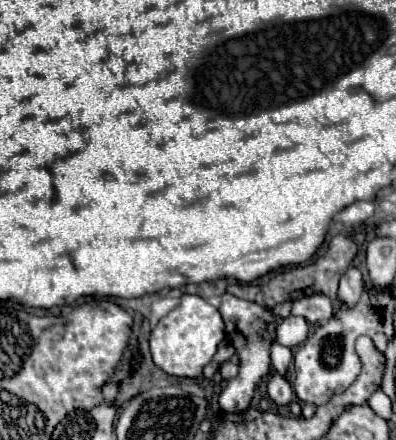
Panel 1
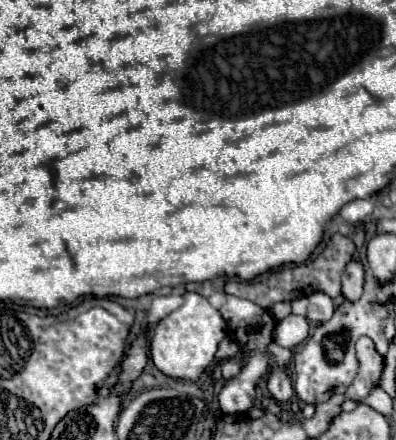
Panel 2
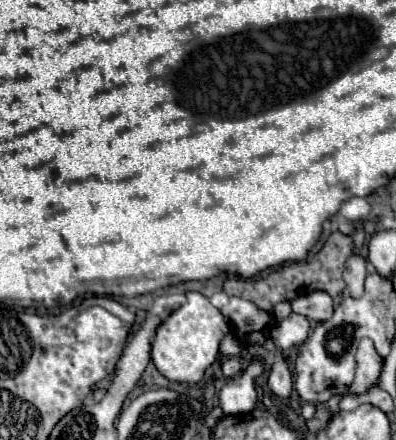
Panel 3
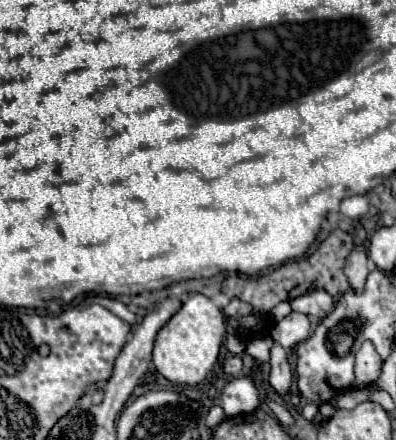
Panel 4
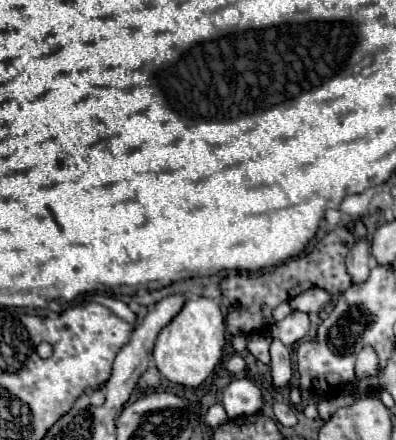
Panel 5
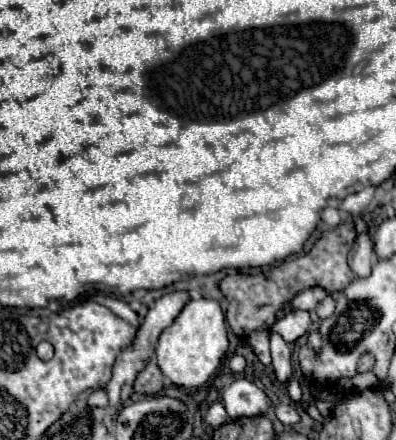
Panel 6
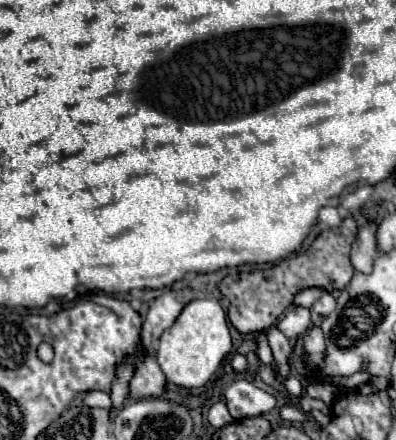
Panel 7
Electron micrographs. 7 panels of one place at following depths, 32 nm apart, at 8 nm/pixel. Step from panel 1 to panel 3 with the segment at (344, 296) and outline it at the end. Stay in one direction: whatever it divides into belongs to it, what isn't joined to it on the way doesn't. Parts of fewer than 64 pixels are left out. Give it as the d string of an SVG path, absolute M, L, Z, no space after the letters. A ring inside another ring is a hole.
M352 254L346 260L346 268L344 268L346 292L350 296L362 296L364 294L364 278L366 278L366 258L360 254Z

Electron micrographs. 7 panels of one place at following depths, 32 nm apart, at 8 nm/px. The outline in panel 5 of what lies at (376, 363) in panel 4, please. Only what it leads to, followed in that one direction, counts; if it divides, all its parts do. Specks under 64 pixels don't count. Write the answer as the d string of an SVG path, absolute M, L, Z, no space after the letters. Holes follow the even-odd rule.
M364 348L356 360L356 376L362 378L376 374L376 364L378 364L378 356L372 352L372 348Z

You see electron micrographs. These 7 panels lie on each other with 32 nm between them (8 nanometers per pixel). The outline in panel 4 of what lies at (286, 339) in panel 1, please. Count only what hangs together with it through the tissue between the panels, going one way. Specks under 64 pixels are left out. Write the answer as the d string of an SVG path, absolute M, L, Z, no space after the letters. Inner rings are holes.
M292 312L270 328L270 336L284 348L292 348L310 336L310 320L306 314Z

